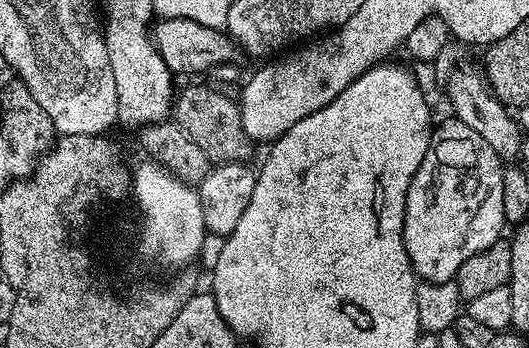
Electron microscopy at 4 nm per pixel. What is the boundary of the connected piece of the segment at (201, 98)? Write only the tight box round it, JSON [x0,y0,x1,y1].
[174,86,254,163]

